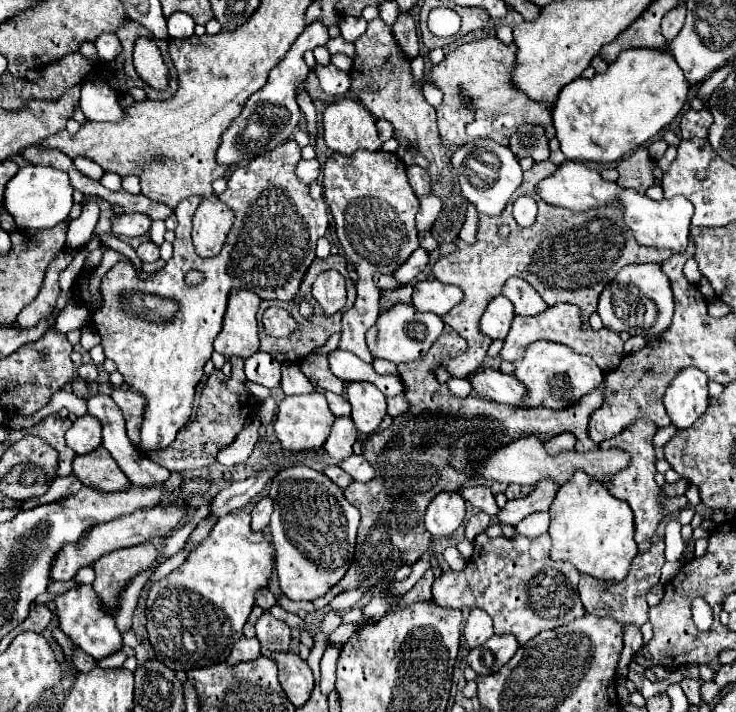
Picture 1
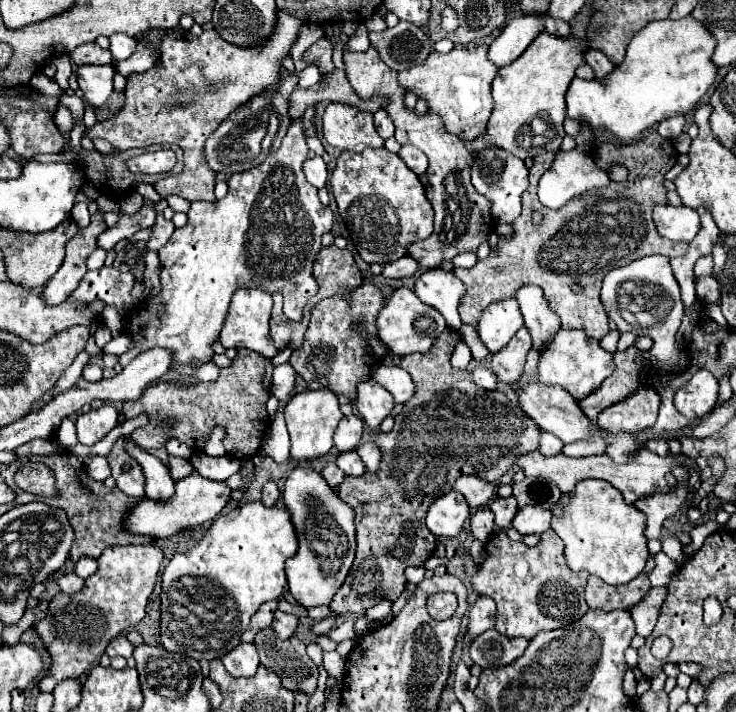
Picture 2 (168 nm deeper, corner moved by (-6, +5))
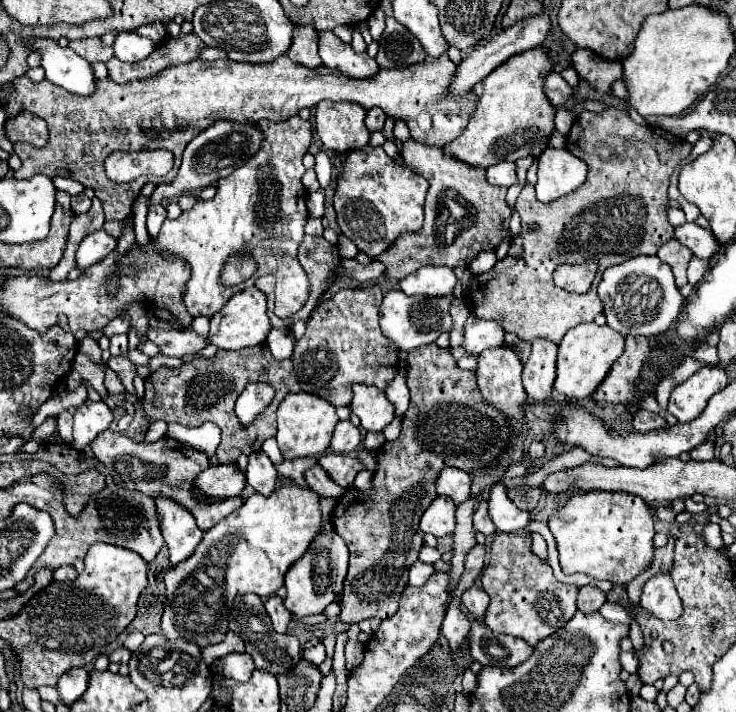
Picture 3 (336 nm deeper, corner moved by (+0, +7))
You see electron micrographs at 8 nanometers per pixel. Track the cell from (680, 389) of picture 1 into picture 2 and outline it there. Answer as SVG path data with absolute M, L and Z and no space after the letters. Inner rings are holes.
M706 368L698 370L682 388L676 390L674 406L686 418L708 414L718 402L718 380Z

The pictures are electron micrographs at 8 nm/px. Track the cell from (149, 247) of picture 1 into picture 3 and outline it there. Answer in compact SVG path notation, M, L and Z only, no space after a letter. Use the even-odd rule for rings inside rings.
M156 204L156 208L148 210L148 222L146 222L146 226L148 226L150 238L156 238L160 234L160 228L162 228L164 220L166 220L166 210L160 204Z

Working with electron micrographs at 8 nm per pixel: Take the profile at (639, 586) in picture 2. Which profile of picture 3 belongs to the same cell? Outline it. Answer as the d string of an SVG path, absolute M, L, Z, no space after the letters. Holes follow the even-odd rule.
M592 584L580 588L580 594L578 594L578 610L580 612L584 612L584 614L598 612L604 602L606 602L606 594L600 588L596 588Z

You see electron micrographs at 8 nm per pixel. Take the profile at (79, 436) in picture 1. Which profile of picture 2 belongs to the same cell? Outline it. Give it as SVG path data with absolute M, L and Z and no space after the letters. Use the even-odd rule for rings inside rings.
M104 404L88 414L80 414L76 420L76 432L80 444L92 446L100 442L112 428L118 426L118 410L112 404Z

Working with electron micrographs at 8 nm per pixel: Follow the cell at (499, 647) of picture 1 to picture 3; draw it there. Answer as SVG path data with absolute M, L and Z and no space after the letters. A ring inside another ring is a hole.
M474 620L470 630L470 656L482 666L514 668L532 654L532 646L520 638L492 632L484 622Z

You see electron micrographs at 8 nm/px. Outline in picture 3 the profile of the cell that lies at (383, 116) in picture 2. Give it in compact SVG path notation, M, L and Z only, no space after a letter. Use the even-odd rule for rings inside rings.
M372 108L372 110L368 110L368 116L366 116L366 128L368 128L370 132L382 130L382 128L384 128L384 122L386 122L386 114L384 114L384 110L380 110L380 108Z

